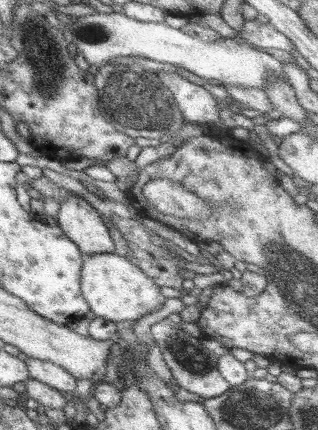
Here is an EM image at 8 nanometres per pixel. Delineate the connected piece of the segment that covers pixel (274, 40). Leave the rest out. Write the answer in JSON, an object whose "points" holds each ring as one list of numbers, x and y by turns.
{"points":[[259,18,246,19,238,35,250,45,260,49,274,49,277,52,282,50,290,54,296,52,293,49,293,44,284,34,278,32,270,23,262,22]]}

